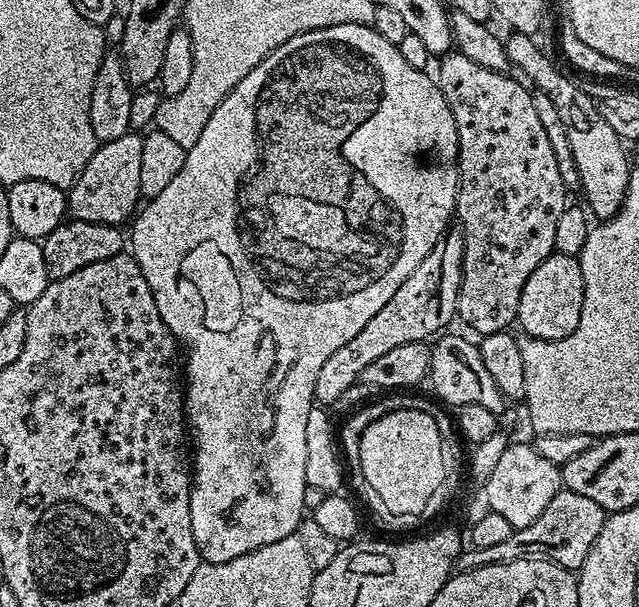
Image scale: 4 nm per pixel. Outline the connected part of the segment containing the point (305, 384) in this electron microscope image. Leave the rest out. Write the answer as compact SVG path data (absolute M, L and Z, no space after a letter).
M339 24L294 34L294 38L282 42L282 46L278 46L265 60L258 62L258 66L254 66L254 70L250 70L250 74L246 74L246 78L242 78L242 82L238 82L238 86L234 86L234 90L217 106L214 114L210 114L210 122L206 122L206 130L202 130L198 142L194 142L192 147L187 149L185 164L178 174L174 175L174 180L160 194L149 199L139 209L135 219L131 221L130 255L142 270L142 274L154 294L158 314L162 314L162 322L172 331L172 335L176 337L186 353L184 406L186 424L190 429L190 444L194 449L190 518L194 530L194 542L196 549L200 551L201 561L210 564L230 562L242 554L258 550L270 542L278 542L282 538L291 536L299 529L300 521L306 516L304 507L306 485L301 479L304 475L304 463L306 462L306 414L314 406L318 370L322 370L326 358L330 358L330 354L334 354L334 350L338 350L338 346L346 346L346 342L350 342L350 338L354 338L354 334L358 334L358 330L362 330L362 326L366 326L366 322L370 322L370 318L374 318L374 314L378 314L378 310L382 310L382 306L386 306L386 302L390 302L390 298L394 298L394 290L398 290L398 286L402 286L402 282L406 282L406 278L410 278L410 274L414 274L418 262L422 262L422 258L426 258L426 254L430 254L430 250L434 250L434 246L450 227L450 221L456 210L456 189L458 187L458 161L460 158L458 134L456 133L454 114L450 110L446 98L440 93L440 85L433 77L431 80L427 76L428 74L427 71L410 66L410 62L406 62L406 58L402 58L397 45L388 42L382 34L376 32L374 27L367 24Z

